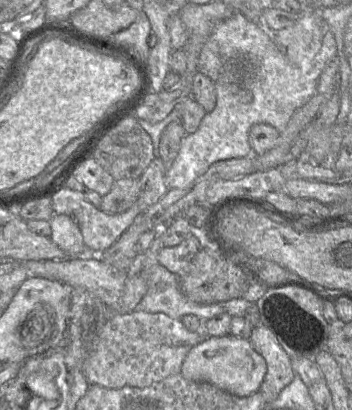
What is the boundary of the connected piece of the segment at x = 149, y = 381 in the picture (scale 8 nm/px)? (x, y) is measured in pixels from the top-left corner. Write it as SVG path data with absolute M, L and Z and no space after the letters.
M135 310L127 314L111 314L95 350L84 361L83 374L90 385L109 389L126 386L145 388L169 376L181 374L189 351L206 337L206 331L191 332L180 320L164 313Z

